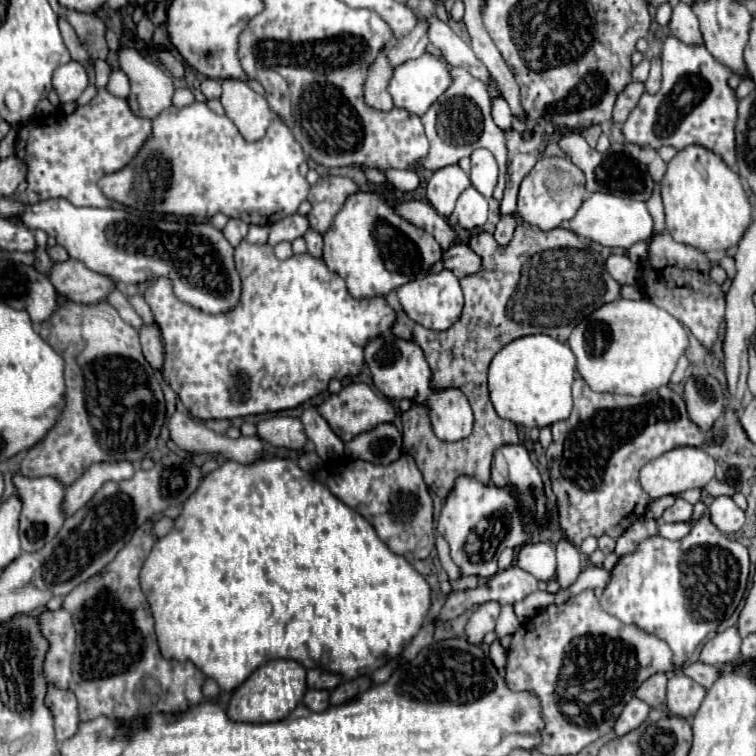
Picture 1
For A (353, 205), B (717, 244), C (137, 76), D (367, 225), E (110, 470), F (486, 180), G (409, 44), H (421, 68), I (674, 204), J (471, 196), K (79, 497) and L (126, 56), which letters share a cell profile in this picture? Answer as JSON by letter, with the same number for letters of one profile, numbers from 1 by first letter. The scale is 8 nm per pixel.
{"A":1,"B":2,"C":3,"D":1,"E":4,"F":5,"G":6,"H":7,"I":2,"J":8,"K":4,"L":3}

